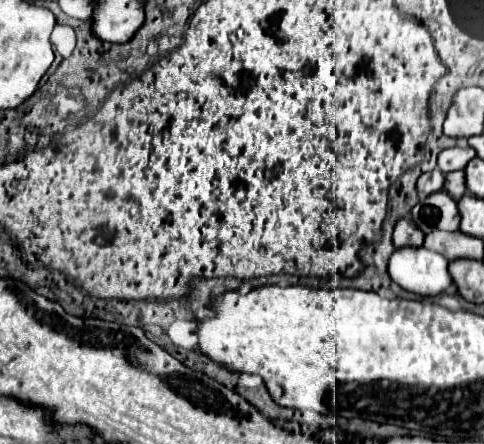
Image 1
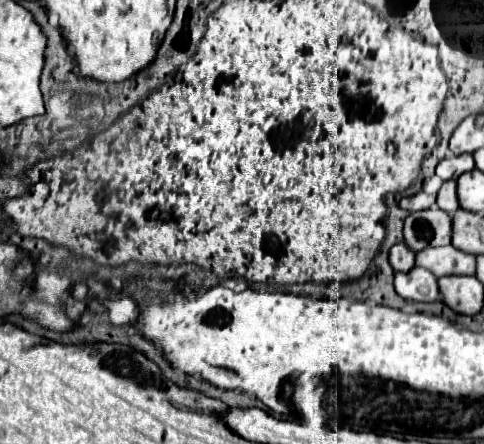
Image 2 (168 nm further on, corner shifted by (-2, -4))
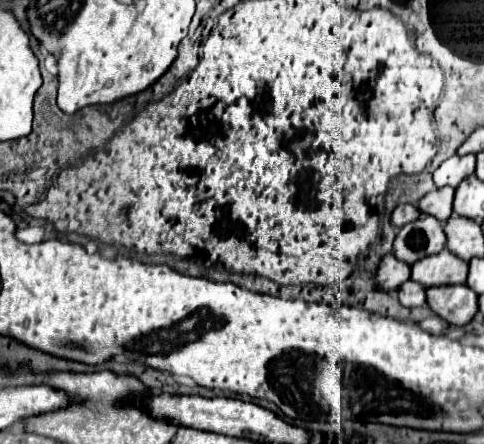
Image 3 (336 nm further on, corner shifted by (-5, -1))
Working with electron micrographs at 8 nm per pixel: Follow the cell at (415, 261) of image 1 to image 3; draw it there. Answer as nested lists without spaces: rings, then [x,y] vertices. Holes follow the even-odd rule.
[[[405,281],[397,295],[399,295],[399,303],[403,307],[421,307],[421,305],[425,305],[425,289],[415,281]]]

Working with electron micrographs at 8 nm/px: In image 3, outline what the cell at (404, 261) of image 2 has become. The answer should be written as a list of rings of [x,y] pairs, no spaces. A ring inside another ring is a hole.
[[[393,253],[385,255],[377,267],[377,273],[375,273],[375,283],[381,283],[383,291],[385,293],[391,293],[391,291],[397,291],[399,285],[403,285],[403,281],[409,281],[409,271],[411,267],[403,261],[399,261]]]

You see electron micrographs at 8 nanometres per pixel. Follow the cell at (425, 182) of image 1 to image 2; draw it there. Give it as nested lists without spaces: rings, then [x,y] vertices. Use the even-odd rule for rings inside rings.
[[[420,190],[420,192],[414,194],[414,196],[404,196],[404,198],[400,200],[400,206],[402,206],[402,208],[408,208],[410,212],[414,212],[414,210],[426,210],[426,208],[430,208],[434,202],[436,202],[436,196],[434,196],[434,194],[426,194],[424,190]]]

